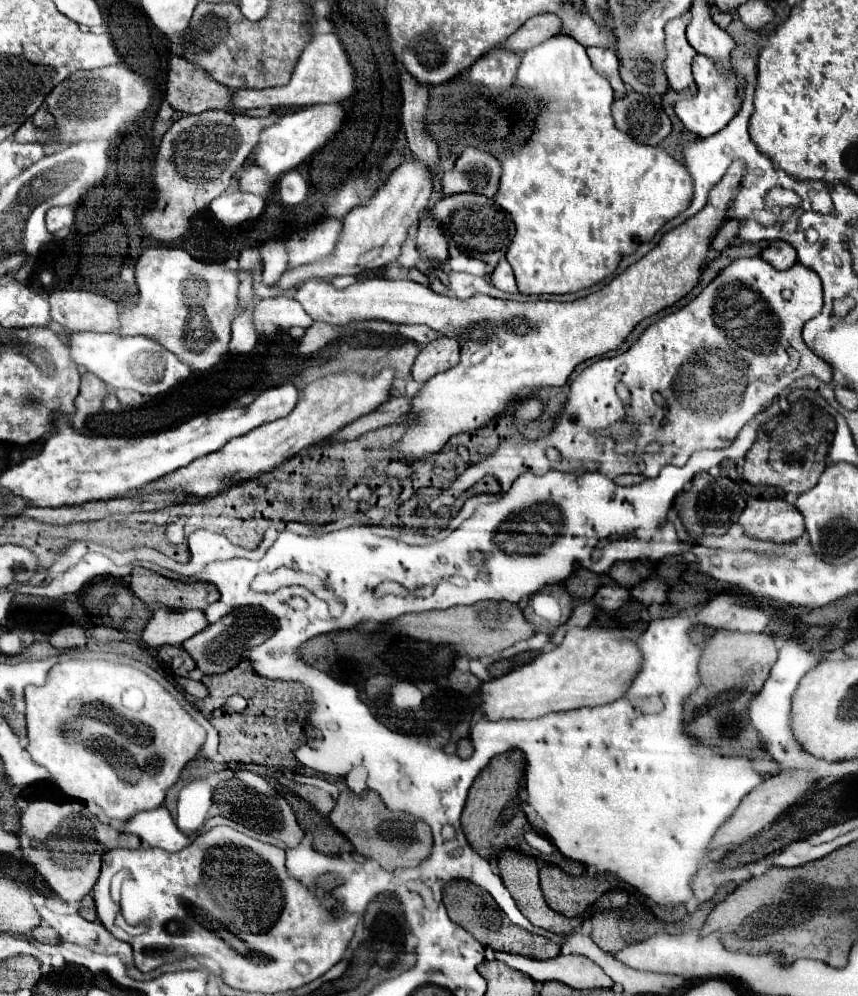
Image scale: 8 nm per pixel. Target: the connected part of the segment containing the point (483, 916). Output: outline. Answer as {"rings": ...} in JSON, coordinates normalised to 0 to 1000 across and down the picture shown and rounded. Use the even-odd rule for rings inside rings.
{"rings":[[[524,885],[517,891],[517,909],[522,913],[522,919],[529,927],[541,931],[557,947],[564,951],[573,951],[576,955],[590,955],[590,957],[601,957],[601,959],[613,959],[620,963],[643,963],[653,957],[653,951],[643,947],[636,941],[620,939],[599,927],[580,913],[576,903],[559,891],[545,887],[545,885]],[[571,933],[571,935],[569,935]]]}

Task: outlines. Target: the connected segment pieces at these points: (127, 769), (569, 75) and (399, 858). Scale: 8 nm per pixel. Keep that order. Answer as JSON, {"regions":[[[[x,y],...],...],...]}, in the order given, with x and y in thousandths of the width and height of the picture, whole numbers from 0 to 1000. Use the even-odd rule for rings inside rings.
{"regions":[[[[75,662],[70,666],[65,666],[58,676],[56,676],[56,682],[49,690],[42,690],[42,688],[33,688],[28,692],[28,702],[30,702],[30,728],[33,728],[33,756],[35,760],[54,770],[58,774],[58,778],[63,780],[65,788],[84,802],[91,802],[91,804],[100,804],[105,808],[112,808],[126,822],[152,822],[154,818],[159,818],[159,814],[172,814],[172,812],[182,812],[189,808],[191,800],[193,800],[193,794],[196,790],[200,790],[207,780],[210,780],[210,774],[214,772],[214,768],[219,764],[226,762],[226,758],[231,756],[231,752],[235,750],[238,742],[240,742],[240,734],[205,706],[205,702],[184,686],[179,684],[175,678],[170,678],[168,674],[159,672],[159,670],[152,670],[152,668],[145,668],[145,666],[133,666],[133,664],[121,664],[121,662],[105,662],[105,664],[98,664],[98,662]],[[177,762],[186,762],[186,774],[182,774],[182,778],[177,778],[177,774],[168,774],[168,770],[172,770],[172,766],[177,766]]],[[[648,35],[615,51],[611,51],[608,55],[608,65],[601,73],[601,83],[606,85],[608,91],[625,91],[629,101],[636,105],[632,109],[632,113],[625,117],[625,132],[622,132],[622,138],[606,150],[601,150],[599,154],[587,154],[583,158],[583,164],[585,164],[585,180],[583,180],[583,188],[580,188],[580,194],[578,194],[578,204],[583,208],[587,208],[597,220],[599,220],[599,226],[601,226],[601,236],[592,248],[592,254],[590,254],[590,260],[592,264],[597,266],[599,270],[599,278],[601,278],[601,286],[604,286],[604,292],[606,294],[641,294],[641,296],[648,296],[648,294],[671,294],[676,290],[683,290],[683,288],[690,288],[699,282],[704,282],[709,276],[713,276],[720,268],[720,264],[725,262],[725,258],[734,256],[741,252],[741,248],[746,244],[753,244],[758,242],[765,232],[776,224],[781,222],[783,218],[793,216],[807,202],[807,178],[802,176],[800,168],[795,164],[790,164],[783,156],[779,156],[772,148],[758,148],[758,146],[746,146],[741,144],[737,138],[727,136],[725,132],[718,130],[716,126],[716,119],[713,119],[713,101],[716,101],[716,95],[713,95],[713,87],[711,83],[697,75],[690,65],[688,65],[688,59],[683,55],[683,49],[664,35]]],[[[410,794],[399,796],[392,804],[389,814],[385,816],[385,824],[396,836],[408,842],[408,846],[422,860],[441,864],[448,874],[459,874],[466,870],[487,870],[494,862],[499,862],[503,854],[501,830],[487,824],[483,818],[452,814],[443,798],[438,798],[436,794],[424,794],[420,798]]]]}

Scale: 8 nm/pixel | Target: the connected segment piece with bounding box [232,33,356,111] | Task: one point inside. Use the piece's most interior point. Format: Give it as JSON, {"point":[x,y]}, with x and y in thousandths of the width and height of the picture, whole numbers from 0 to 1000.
{"point":[375,75]}

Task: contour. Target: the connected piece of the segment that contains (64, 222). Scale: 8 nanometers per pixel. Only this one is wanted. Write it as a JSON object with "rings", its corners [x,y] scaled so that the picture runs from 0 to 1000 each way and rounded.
{"rings":[[[61,208],[54,214],[54,230],[58,234],[65,234],[72,228],[82,228],[84,224],[86,224],[84,208]]]}

